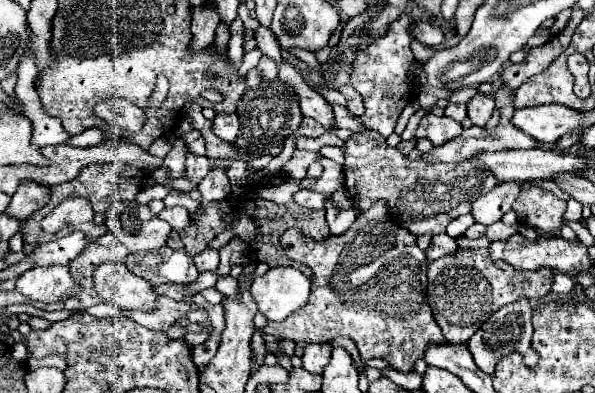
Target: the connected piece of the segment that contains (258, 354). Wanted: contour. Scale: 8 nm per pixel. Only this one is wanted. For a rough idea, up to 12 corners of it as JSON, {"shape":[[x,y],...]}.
{"shape":[[256,328],[252,336],[253,362],[261,367],[267,355],[263,331]]}

